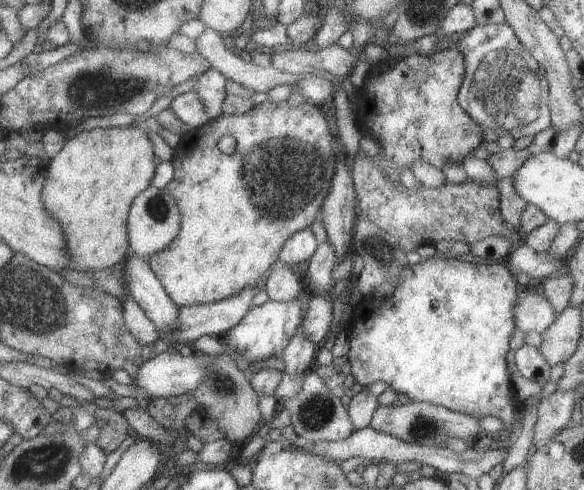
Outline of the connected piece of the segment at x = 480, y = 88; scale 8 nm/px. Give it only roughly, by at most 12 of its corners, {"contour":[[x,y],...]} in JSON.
{"contour":[[503,23],[476,24],[459,107],[497,137],[550,127],[548,81]]}

